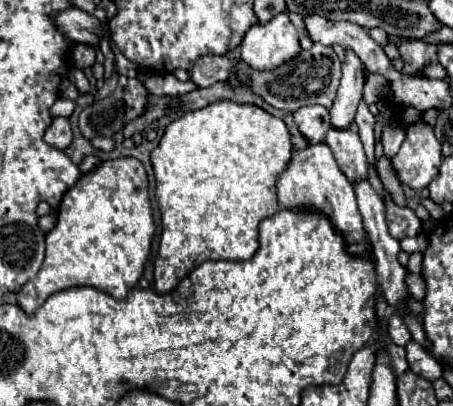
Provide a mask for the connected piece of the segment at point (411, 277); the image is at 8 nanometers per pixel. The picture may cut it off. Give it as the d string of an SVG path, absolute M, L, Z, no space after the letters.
M408 273L406 284L409 292L420 302L423 301L426 294L425 281L420 274Z

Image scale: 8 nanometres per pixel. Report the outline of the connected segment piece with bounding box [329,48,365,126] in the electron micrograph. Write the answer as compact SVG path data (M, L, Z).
M347 48L347 56L341 70L341 84L337 90L337 98L333 102L331 114L331 126L349 126L355 118L357 104L363 98L363 86L365 86L365 64L361 58Z

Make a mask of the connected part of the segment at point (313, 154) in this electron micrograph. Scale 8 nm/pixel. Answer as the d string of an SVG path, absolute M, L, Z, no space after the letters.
M309 144L307 148L293 152L291 162L277 180L277 198L283 208L315 208L329 214L335 228L345 236L349 244L349 252L365 254L365 250L369 248L361 214L357 210L353 184L337 166L335 156L327 144Z

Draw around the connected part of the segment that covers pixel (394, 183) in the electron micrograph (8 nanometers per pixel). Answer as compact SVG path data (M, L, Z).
M381 156L379 162L377 162L377 168L379 168L379 176L385 184L385 188L393 194L393 201L397 206L405 208L407 206L407 198L403 191L403 186L399 180L397 180L397 174L391 166L391 160L387 156Z

